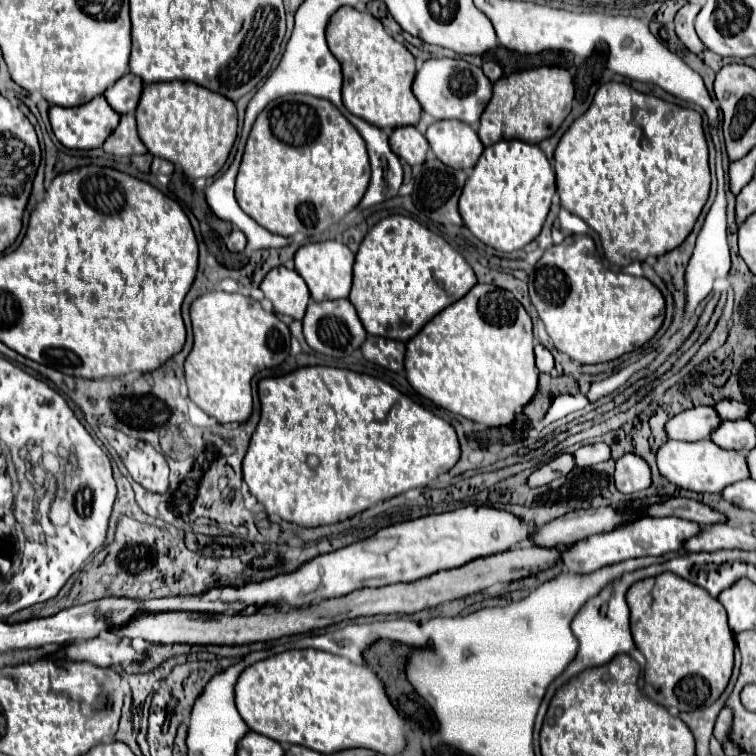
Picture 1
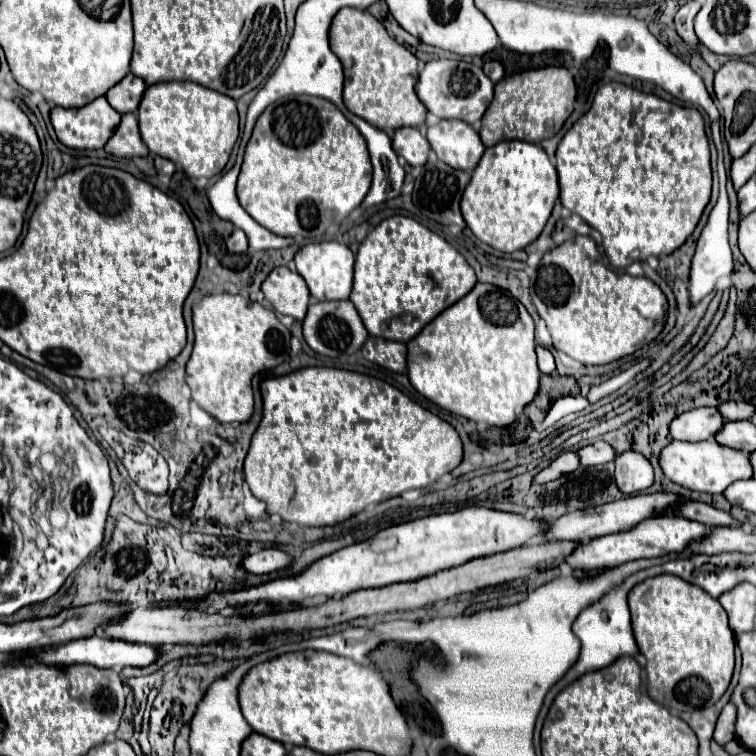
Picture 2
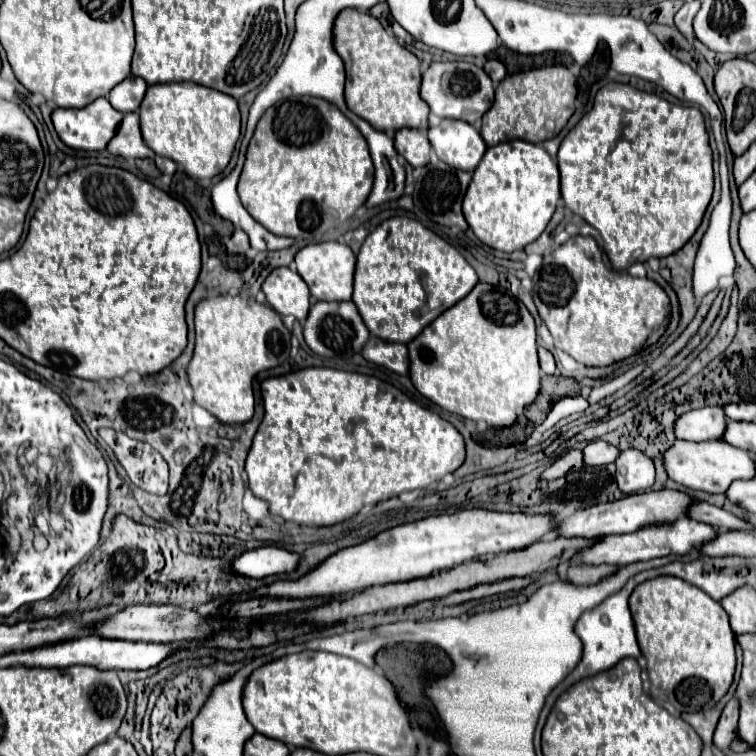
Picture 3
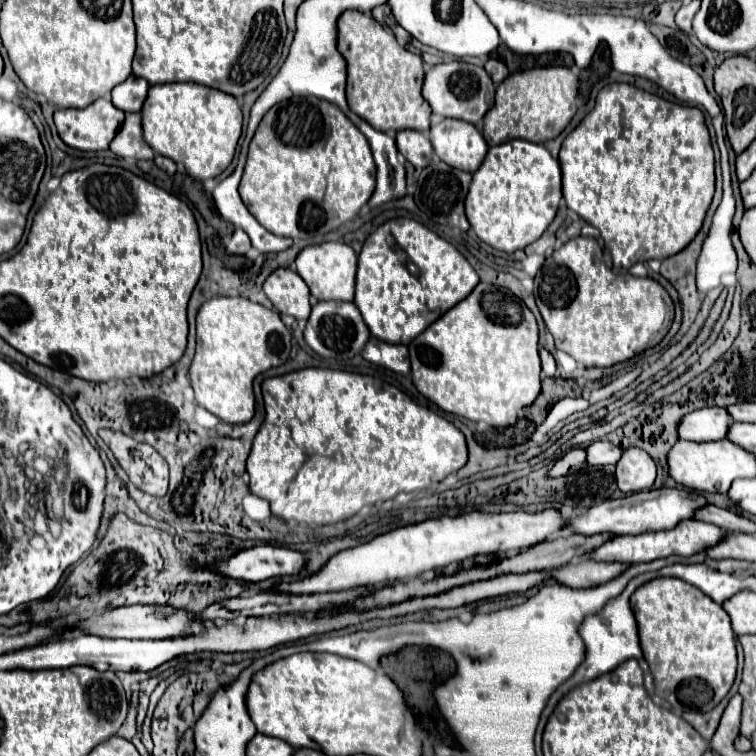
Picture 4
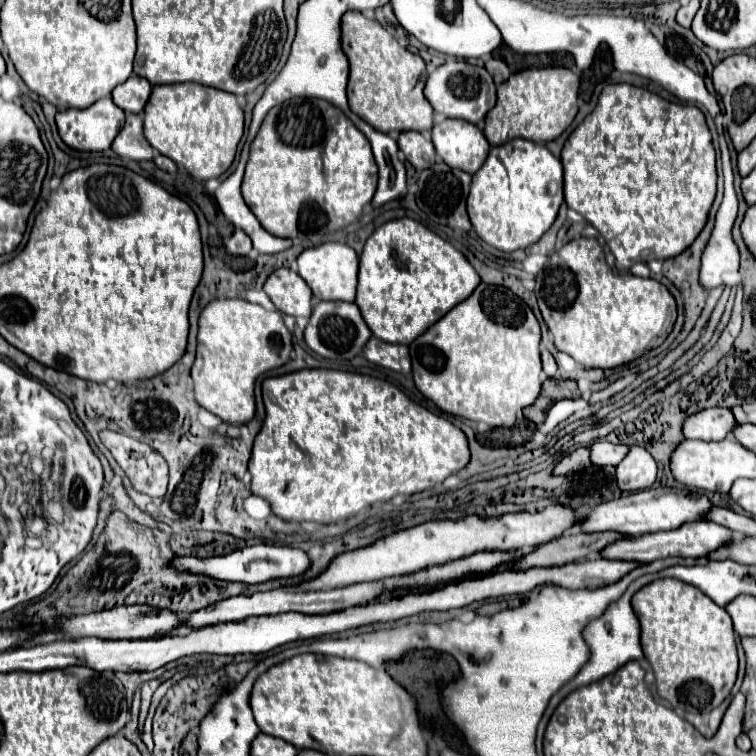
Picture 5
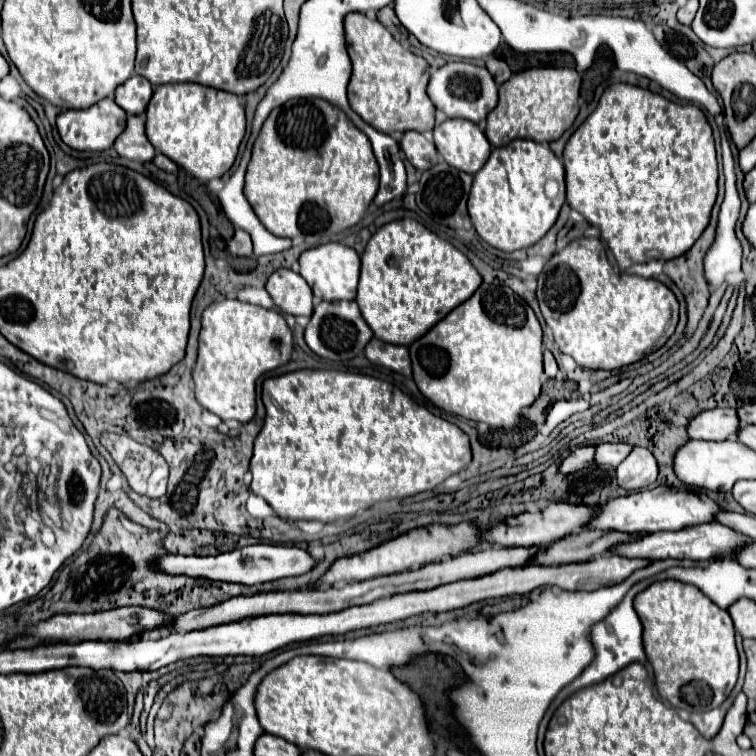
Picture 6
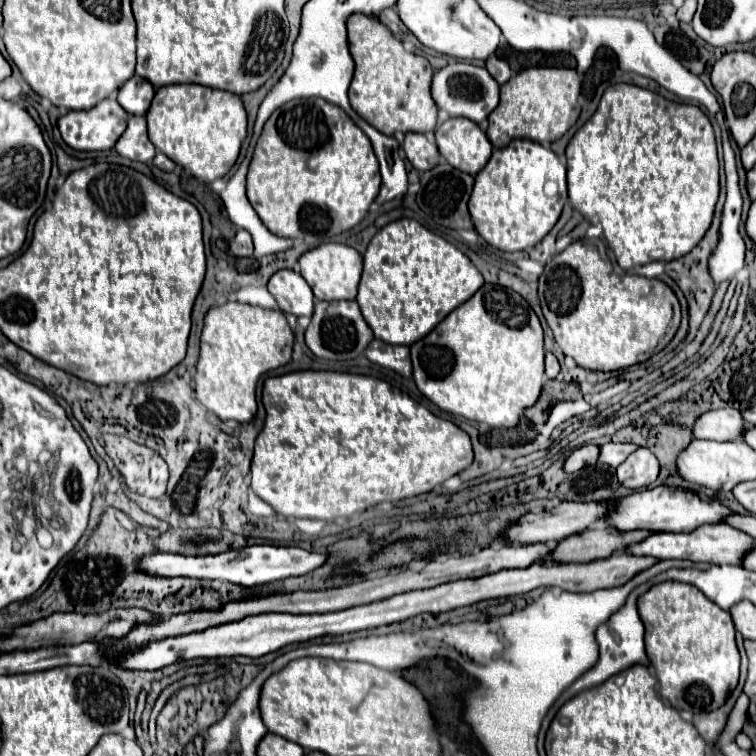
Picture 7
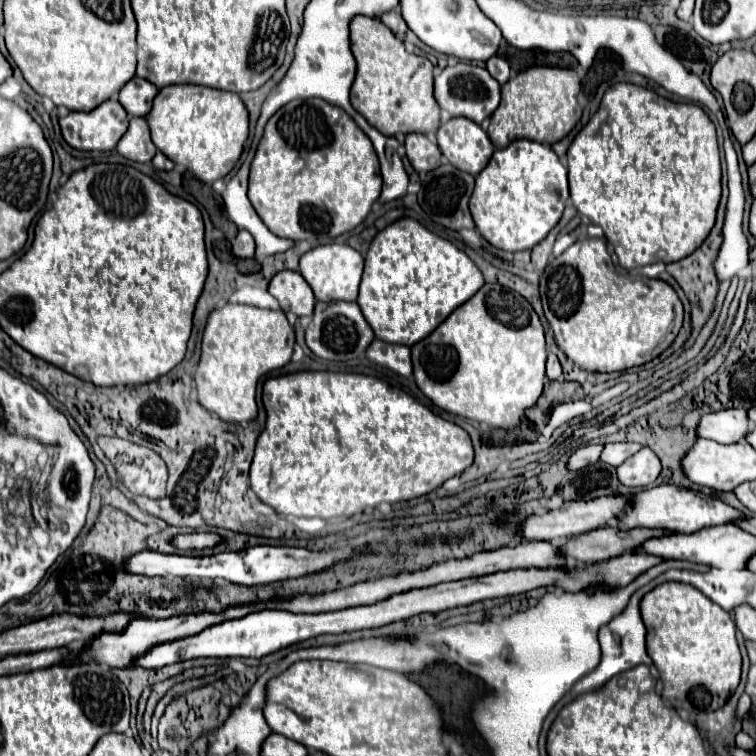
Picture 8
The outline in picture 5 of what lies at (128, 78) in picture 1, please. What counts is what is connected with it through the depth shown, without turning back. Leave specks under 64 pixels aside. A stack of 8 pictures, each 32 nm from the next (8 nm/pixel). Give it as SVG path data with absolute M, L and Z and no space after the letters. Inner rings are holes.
M130 76L124 84L116 86L114 92L112 92L112 98L114 98L114 104L118 108L122 108L124 112L142 112L148 96L150 96L150 90L152 90L152 84L140 76Z

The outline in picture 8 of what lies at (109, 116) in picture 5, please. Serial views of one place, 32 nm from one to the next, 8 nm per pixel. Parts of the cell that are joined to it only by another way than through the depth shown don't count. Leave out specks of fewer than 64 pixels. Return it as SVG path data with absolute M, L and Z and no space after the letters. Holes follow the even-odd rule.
M114 98L90 112L70 112L60 118L64 140L76 150L114 150L128 128L128 114Z

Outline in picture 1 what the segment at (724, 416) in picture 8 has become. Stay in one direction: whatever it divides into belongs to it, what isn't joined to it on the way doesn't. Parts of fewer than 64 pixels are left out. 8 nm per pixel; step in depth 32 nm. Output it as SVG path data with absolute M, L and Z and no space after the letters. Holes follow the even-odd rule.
M696 406L672 416L664 430L666 436L672 440L686 440L696 442L710 436L710 432L720 424L720 416L712 406Z

